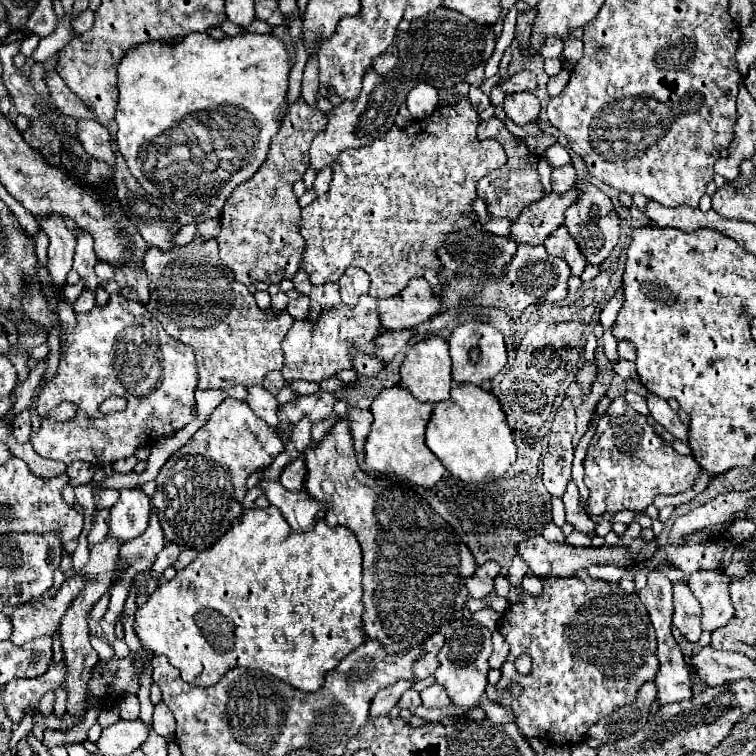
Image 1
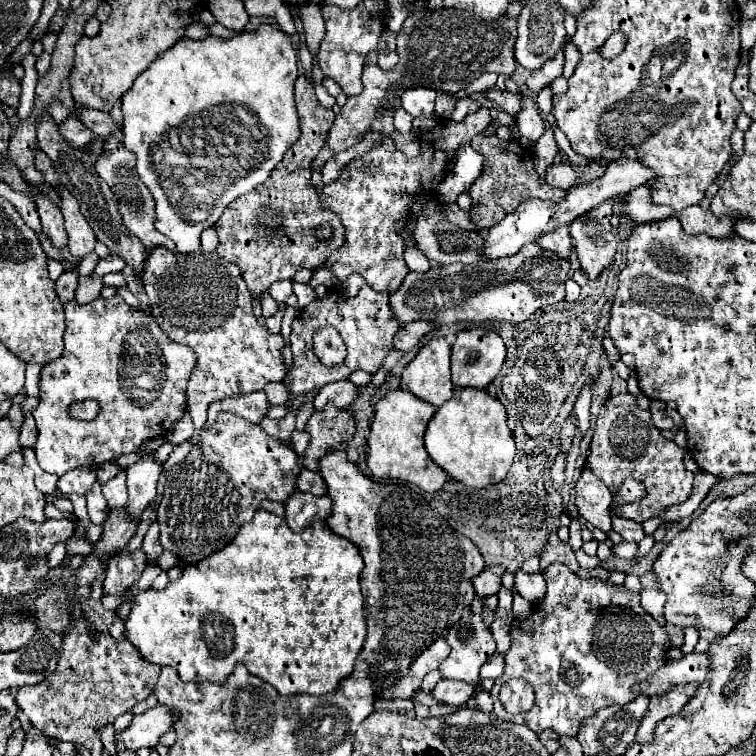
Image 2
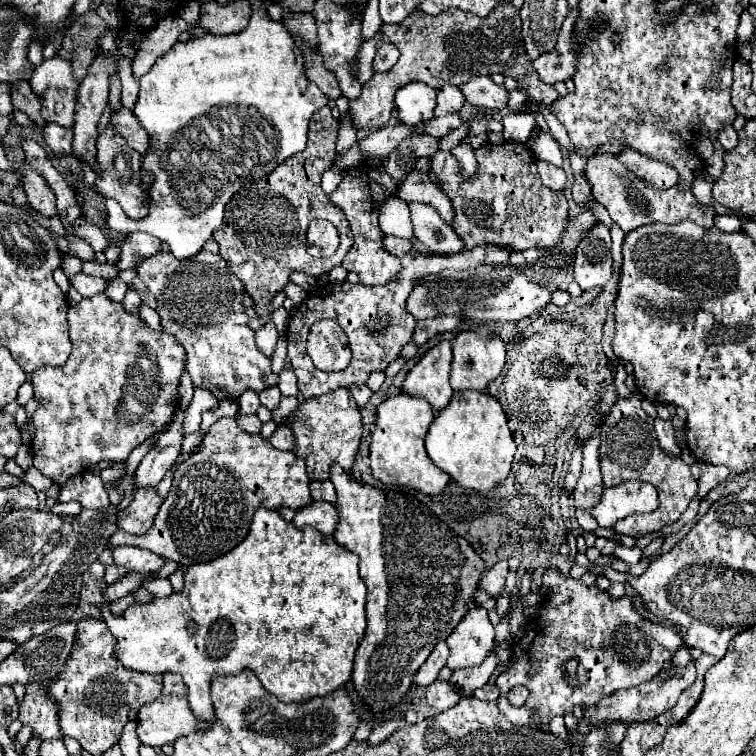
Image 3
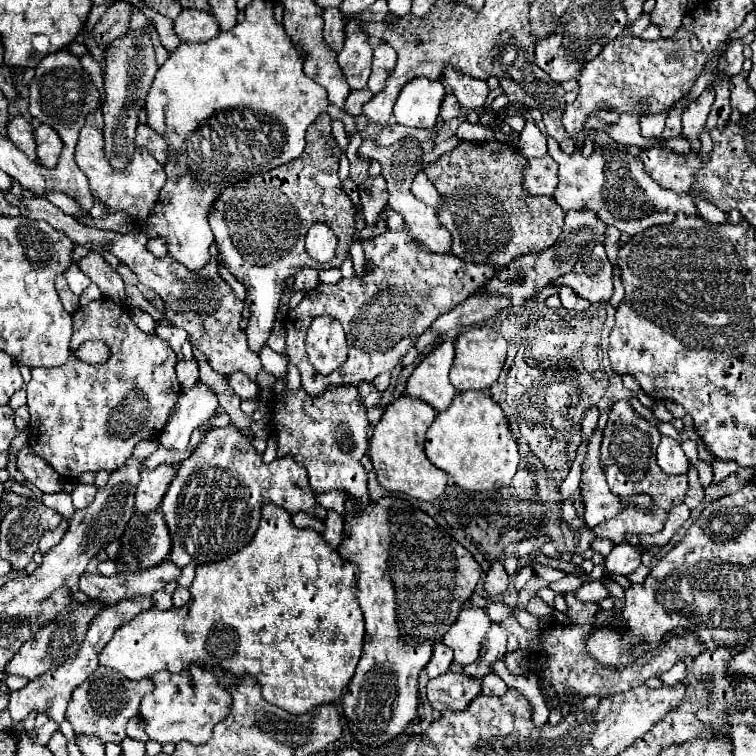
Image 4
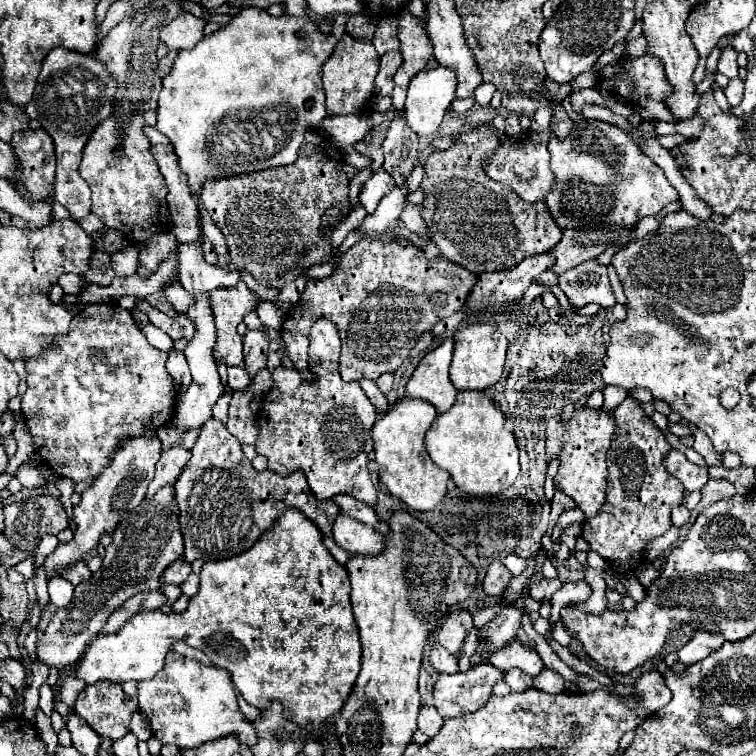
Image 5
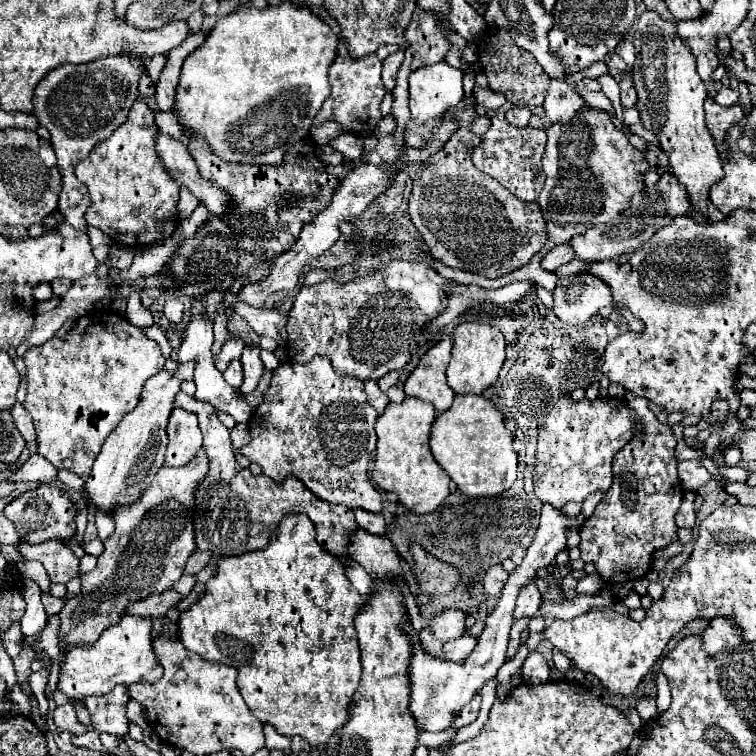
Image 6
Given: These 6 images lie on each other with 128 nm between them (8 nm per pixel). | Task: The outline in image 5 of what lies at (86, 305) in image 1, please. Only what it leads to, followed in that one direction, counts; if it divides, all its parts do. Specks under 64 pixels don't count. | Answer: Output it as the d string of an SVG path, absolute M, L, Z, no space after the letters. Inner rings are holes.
M64 274L64 276L60 276L58 284L68 294L78 294L80 292L80 276L76 276L76 274Z

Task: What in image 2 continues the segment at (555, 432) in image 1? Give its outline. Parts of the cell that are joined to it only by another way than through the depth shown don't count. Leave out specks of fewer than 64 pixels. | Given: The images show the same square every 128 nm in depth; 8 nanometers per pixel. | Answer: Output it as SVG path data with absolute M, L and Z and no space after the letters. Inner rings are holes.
M558 454L550 474L552 474L552 482L554 482L554 488L560 490L562 488L562 482L564 482L564 464L566 464L566 454Z

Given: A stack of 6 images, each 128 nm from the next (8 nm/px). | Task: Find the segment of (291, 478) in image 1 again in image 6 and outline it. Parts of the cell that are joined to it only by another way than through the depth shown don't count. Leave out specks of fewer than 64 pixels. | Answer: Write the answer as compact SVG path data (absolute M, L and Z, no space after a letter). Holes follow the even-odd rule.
M354 510L356 514L356 520L360 524L362 530L370 532L370 534L376 534L376 536L384 536L386 534L386 524L384 524L384 518L382 514L372 514L372 512L364 512L364 510Z

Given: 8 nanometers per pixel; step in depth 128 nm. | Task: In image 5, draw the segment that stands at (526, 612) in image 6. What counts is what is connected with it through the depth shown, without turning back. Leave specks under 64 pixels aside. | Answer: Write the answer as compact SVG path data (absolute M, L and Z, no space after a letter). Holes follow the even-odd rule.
M510 606L502 610L492 622L488 622L482 630L478 630L478 648L472 658L472 666L480 664L480 658L492 656L498 648L510 644L518 634L520 622L524 616L524 608Z

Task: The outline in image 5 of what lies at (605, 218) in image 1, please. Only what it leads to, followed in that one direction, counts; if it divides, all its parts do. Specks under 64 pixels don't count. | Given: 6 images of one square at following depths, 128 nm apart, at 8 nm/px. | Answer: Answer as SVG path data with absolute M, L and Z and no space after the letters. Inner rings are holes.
M588 260L574 270L568 270L558 284L574 310L592 302L600 304L602 308L612 308L616 304L608 282L608 270L596 260Z

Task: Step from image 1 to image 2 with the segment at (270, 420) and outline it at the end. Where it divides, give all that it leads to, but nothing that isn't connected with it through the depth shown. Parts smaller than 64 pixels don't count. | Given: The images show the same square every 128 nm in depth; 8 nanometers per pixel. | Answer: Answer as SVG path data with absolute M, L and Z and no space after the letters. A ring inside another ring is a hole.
M252 392L252 394L244 394L244 396L238 396L238 398L226 398L218 404L212 404L208 408L208 422L206 426L210 426L216 416L226 410L226 412L232 412L248 422L260 422L264 416L266 416L266 410L268 410L268 400L264 396L264 392ZM190 439L186 440L186 442L176 445L168 460L162 464L162 474L160 474L160 477L169 471L170 468L172 468L172 466L176 463L183 462L191 448Z

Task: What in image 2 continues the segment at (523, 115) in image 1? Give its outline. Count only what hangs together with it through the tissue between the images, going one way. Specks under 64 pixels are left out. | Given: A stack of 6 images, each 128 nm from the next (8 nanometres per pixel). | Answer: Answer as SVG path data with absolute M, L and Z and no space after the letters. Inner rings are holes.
M488 88L488 90L484 90L484 96L490 100L490 102L494 102L494 104L498 104L498 108L502 108L504 112L508 112L508 114L512 114L512 116L516 116L518 114L518 110L522 108L522 98L518 96L518 94L512 94L512 92L508 92L508 90L498 90L498 88Z

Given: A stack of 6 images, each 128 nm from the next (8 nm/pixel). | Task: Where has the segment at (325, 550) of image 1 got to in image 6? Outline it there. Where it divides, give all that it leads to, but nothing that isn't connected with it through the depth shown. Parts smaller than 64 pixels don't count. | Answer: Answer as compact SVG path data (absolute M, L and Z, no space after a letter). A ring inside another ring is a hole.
M294 514L294 516L286 516L282 520L280 528L276 528L276 532L272 532L272 540L264 550L254 550L254 552L248 552L248 554L232 556L232 558L222 558L218 562L218 574L208 580L206 592L200 598L200 602L192 604L190 610L180 616L178 630L180 630L180 640L184 642L184 646L188 650L200 654L204 660L222 662L222 664L238 668L238 690L240 690L244 702L248 704L250 712L260 722L274 726L278 734L300 736L310 746L320 746L320 744L328 742L328 738L338 728L342 728L346 724L346 720L348 720L348 704L350 704L350 700L352 700L352 696L354 696L354 692L358 688L362 666L360 666L360 650L358 650L358 640L356 640L356 630L354 630L354 618L360 612L362 604L364 604L364 600L352 588L350 580L344 574L344 564L334 560L334 556L324 552L324 548L320 548L320 544L316 542L312 520L308 520L306 514ZM124 616L118 624L108 628L96 644L76 644L72 652L64 658L60 668L60 678L56 688L66 694L68 698L88 698L88 696L102 696L108 694L116 684L130 686L138 680L158 680L160 666L156 664L154 650L152 650L152 622L148 618L138 616Z

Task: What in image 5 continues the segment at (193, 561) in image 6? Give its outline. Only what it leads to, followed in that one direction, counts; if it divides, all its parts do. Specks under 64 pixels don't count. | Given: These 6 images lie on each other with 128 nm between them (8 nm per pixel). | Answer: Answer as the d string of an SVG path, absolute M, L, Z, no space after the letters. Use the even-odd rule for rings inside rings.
M180 558L164 572L164 584L182 584L190 574L192 574L192 564Z

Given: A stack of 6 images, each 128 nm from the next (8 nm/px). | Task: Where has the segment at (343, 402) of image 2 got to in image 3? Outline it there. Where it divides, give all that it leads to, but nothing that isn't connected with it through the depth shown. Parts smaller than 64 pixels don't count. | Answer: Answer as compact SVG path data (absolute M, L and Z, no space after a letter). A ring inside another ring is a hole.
M352 384L348 390L350 390L350 394L356 398L356 402L358 402L360 408L366 406L366 402L368 402L370 396L372 396L372 390L370 390L366 384Z

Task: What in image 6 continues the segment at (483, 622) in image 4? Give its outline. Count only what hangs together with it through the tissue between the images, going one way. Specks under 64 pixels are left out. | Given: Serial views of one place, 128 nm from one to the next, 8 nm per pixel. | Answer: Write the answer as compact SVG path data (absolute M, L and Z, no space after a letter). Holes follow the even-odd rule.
M442 610L440 614L428 620L428 628L438 640L448 642L464 634L466 630L464 620L466 620L466 614L462 610Z

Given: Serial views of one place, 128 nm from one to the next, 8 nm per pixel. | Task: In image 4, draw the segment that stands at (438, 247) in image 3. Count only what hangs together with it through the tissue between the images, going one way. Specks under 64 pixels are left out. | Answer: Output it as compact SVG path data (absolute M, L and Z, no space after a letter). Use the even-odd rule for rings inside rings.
M406 136L406 138L402 138L400 142L396 142L396 144L388 146L388 148L378 148L372 140L364 140L358 150L358 155L361 157L368 156L368 158L374 158L374 160L380 162L380 166L382 166L382 176L386 178L386 182L388 182L388 192L390 192L388 204L404 218L404 224L406 224L406 228L410 230L410 234L414 236L414 240L418 240L420 244L424 244L430 252L446 254L446 252L450 252L450 240L452 240L452 238L450 238L450 232L438 222L436 208L426 206L424 202L416 200L414 194L410 192L410 186L412 186L414 176L422 170L420 164L422 164L422 154L424 154L424 150L430 152L432 148L434 148L434 144L432 144L430 140L422 144L420 140L416 140L416 138L412 138L412 136Z

